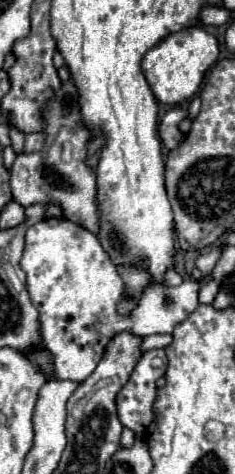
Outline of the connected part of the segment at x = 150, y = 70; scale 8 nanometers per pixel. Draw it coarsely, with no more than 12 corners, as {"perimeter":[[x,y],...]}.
{"perimeter":[[199,26],[167,36],[143,58],[159,102],[177,106],[199,90],[219,58]]}

